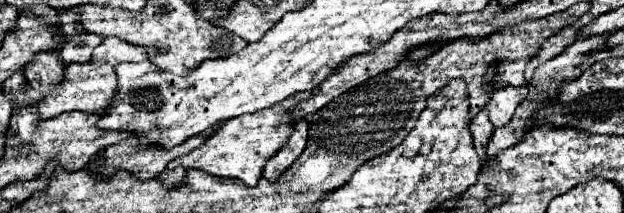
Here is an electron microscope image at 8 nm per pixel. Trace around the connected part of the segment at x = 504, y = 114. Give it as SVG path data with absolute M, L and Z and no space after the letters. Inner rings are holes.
M505 87L505 89L497 89L491 93L491 101L487 103L487 111L489 111L489 121L495 127L505 127L513 113L515 107L527 97L527 87Z

